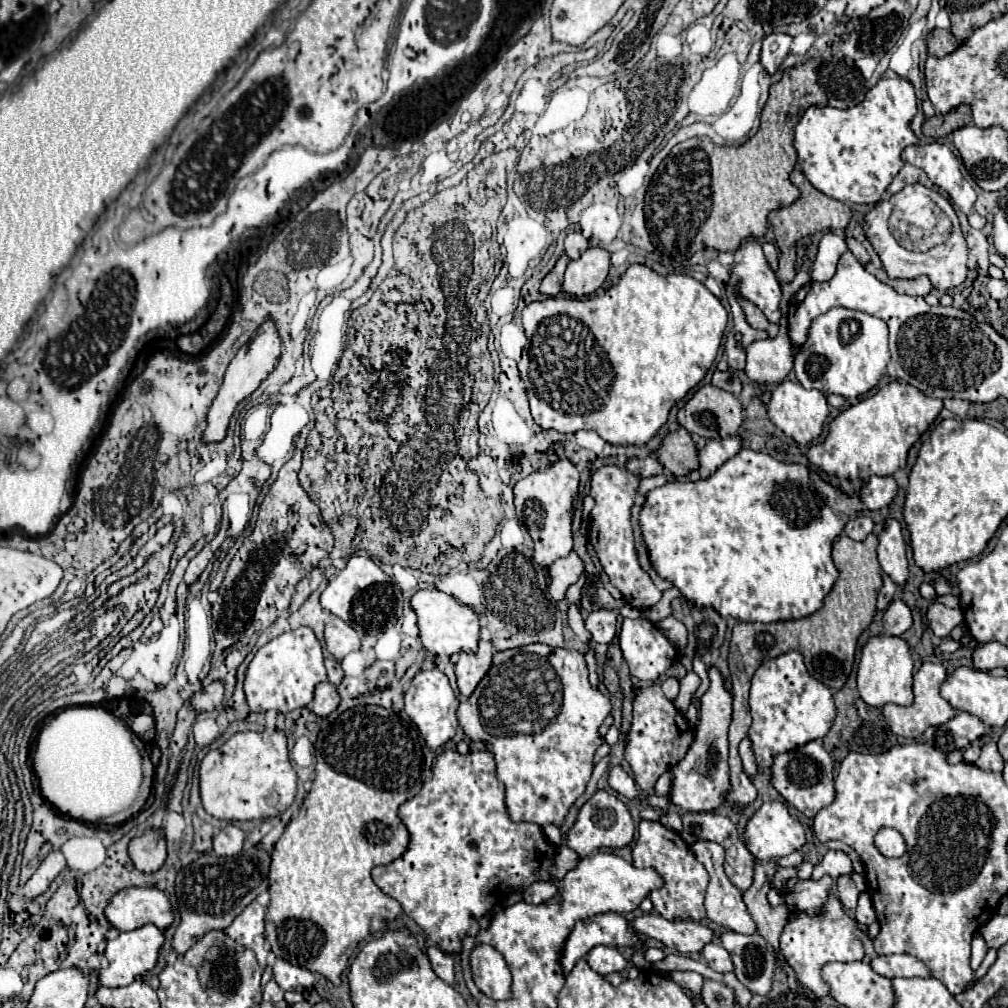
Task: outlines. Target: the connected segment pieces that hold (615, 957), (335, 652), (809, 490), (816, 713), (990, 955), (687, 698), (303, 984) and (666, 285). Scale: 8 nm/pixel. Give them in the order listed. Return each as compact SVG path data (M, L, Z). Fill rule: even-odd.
M599 945L595 949L589 951L587 955L587 963L589 967L599 973L599 975L609 975L609 973L615 973L615 971L623 971L627 961L623 959L623 955L611 947L605 947L605 945Z
M331 617L325 625L325 647L335 659L343 659L361 647L361 637L343 619Z
M743 447L705 481L673 481L647 493L639 525L657 575L677 587L697 609L713 607L721 617L749 623L777 623L815 613L839 571L833 565L833 541L847 521L861 511L887 507L897 493L893 477L871 477L859 495L847 495L801 463L779 461L767 453Z
M789 651L785 655L779 655L775 659L769 659L767 663L763 663L759 667L759 671L755 673L753 681L751 681L751 695L749 695L749 705L751 705L751 729L749 729L749 739L753 741L753 751L757 757L757 765L759 767L771 767L773 763L773 753L785 753L791 751L795 747L801 747L813 739L823 739L835 719L835 703L831 697L831 691L819 683L817 679L813 679L809 675L809 671L803 665L803 657L797 651Z
M990 949L979 968L975 971L975 976L977 977L977 979L982 978L987 973L988 969L995 962L996 958L997 950Z
M689 671L686 676L679 681L680 691L677 696L677 699L673 701L676 709L679 709L681 713L685 714L689 703L692 702L692 696L699 688L701 680L697 674L693 671Z
M277 959L273 965L273 979L279 983L279 987L283 991L309 991L315 987L317 979L315 973L303 969L303 967L295 967L285 959Z
M631 265L625 271L625 275L619 279L619 283L613 285L603 295L593 295L589 299L549 297L543 301L535 301L523 309L527 351L523 351L523 357L519 361L521 379L527 385L531 415L533 415L535 423L541 425L543 429L555 429L555 431L567 433L567 435L573 435L577 431L597 431L611 445L641 447L645 443L649 443L659 433L659 429L667 423L667 417L669 417L669 411L673 409L673 405L677 405L695 385L699 385L703 381L703 377L707 375L709 367L713 365L713 361L717 357L717 351L719 351L719 345L721 345L721 339L725 333L725 325L727 325L727 311L723 309L721 301L703 283L699 283L693 277L685 277L685 275L659 275L645 265ZM607 359L613 367L613 373L607 373Z

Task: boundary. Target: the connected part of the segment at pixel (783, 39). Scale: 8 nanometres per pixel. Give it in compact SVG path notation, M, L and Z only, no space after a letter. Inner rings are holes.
M777 33L777 35L769 35L763 39L763 49L761 49L761 67L765 69L767 75L775 75L779 65L783 63L783 59L789 53L791 47L791 37Z

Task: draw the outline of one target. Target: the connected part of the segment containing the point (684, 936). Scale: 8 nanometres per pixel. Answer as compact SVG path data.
M647 913L643 917L631 919L631 927L637 933L649 935L661 943L665 943L671 951L693 955L701 953L701 949L715 939L713 929L697 921L667 921L661 915Z

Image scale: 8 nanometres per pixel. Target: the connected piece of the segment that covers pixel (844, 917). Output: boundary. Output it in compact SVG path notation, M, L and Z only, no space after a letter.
M831 891L827 893L827 903L823 905L821 913L807 915L805 911L791 911L787 925L781 933L781 953L787 963L795 969L801 985L811 989L819 999L829 997L829 985L821 977L821 969L827 963L849 963L861 961L865 957L863 943L855 937L855 927L857 921L843 909L841 901Z

